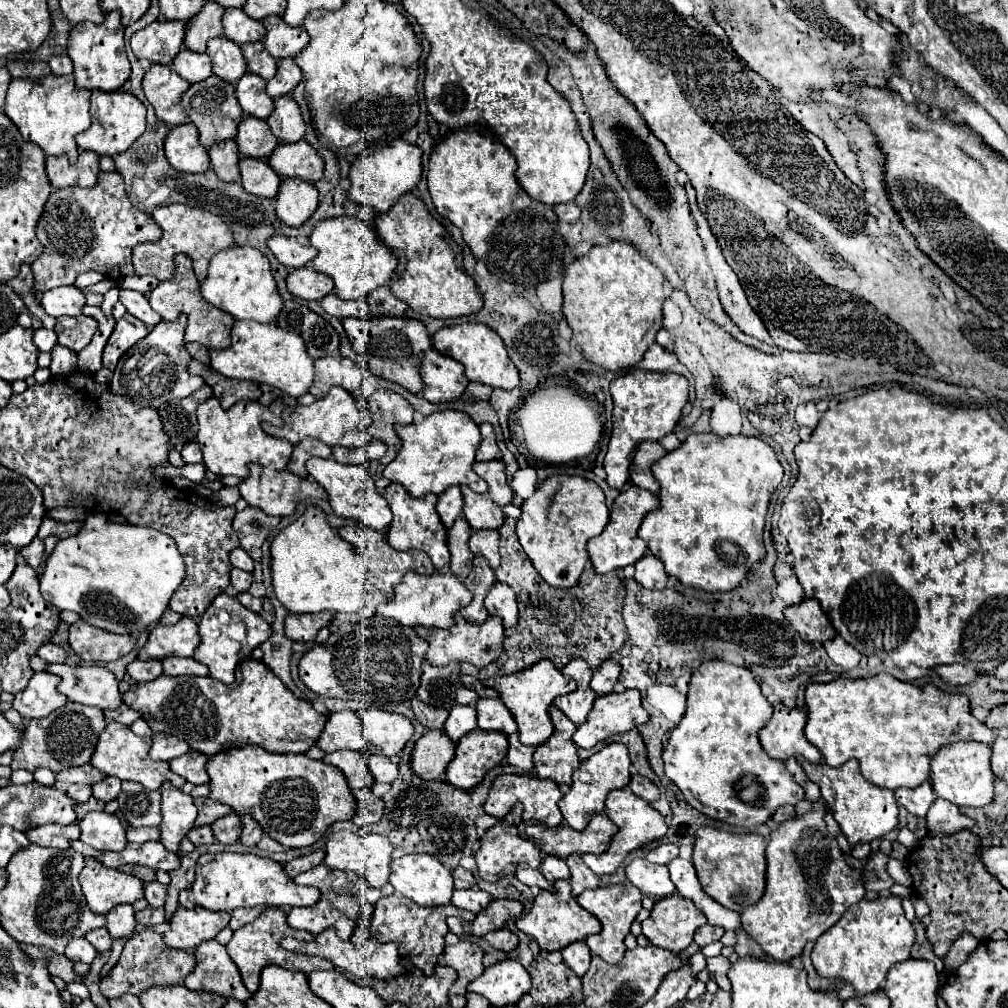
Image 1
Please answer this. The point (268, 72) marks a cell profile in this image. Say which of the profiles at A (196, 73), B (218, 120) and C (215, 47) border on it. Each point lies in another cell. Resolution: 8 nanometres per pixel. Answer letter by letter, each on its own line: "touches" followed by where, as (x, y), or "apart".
A: apart
B: apart
C: touches (244, 58)

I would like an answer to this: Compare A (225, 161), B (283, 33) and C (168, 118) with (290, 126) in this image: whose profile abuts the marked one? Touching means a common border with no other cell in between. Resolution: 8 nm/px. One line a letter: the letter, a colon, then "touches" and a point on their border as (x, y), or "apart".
A: apart
B: apart
C: apart

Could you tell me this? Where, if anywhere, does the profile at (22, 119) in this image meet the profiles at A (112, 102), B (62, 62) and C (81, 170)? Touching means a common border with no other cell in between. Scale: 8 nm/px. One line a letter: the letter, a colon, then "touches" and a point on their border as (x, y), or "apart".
A: touches (88, 126)
B: touches (59, 75)
C: touches (66, 157)

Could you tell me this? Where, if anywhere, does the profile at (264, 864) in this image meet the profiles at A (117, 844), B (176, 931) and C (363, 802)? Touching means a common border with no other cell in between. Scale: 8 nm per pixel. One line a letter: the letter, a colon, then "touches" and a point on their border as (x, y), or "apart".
A: apart
B: touches (205, 908)
C: apart

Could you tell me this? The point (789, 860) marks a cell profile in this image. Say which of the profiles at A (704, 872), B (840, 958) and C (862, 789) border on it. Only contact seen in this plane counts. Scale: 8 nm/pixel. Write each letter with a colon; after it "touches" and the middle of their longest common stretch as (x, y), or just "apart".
A: touches (765, 878)
B: touches (838, 920)
C: touches (825, 802)

